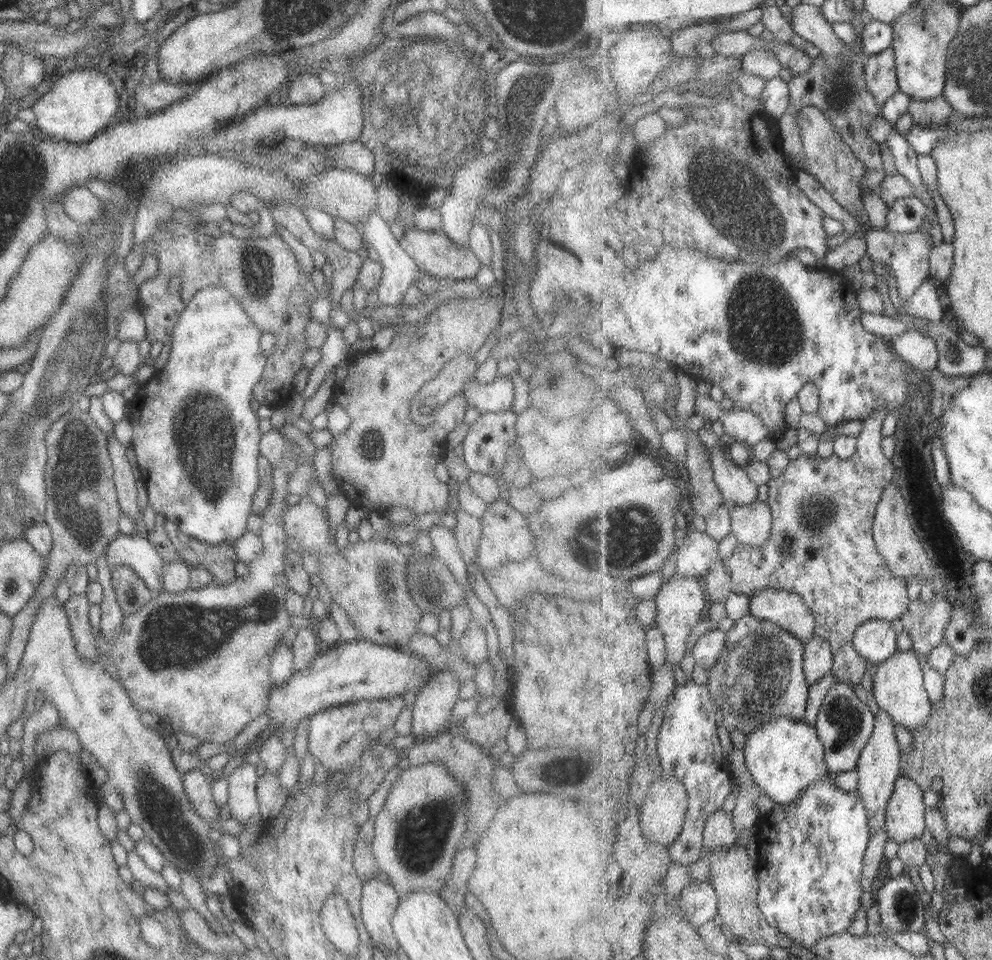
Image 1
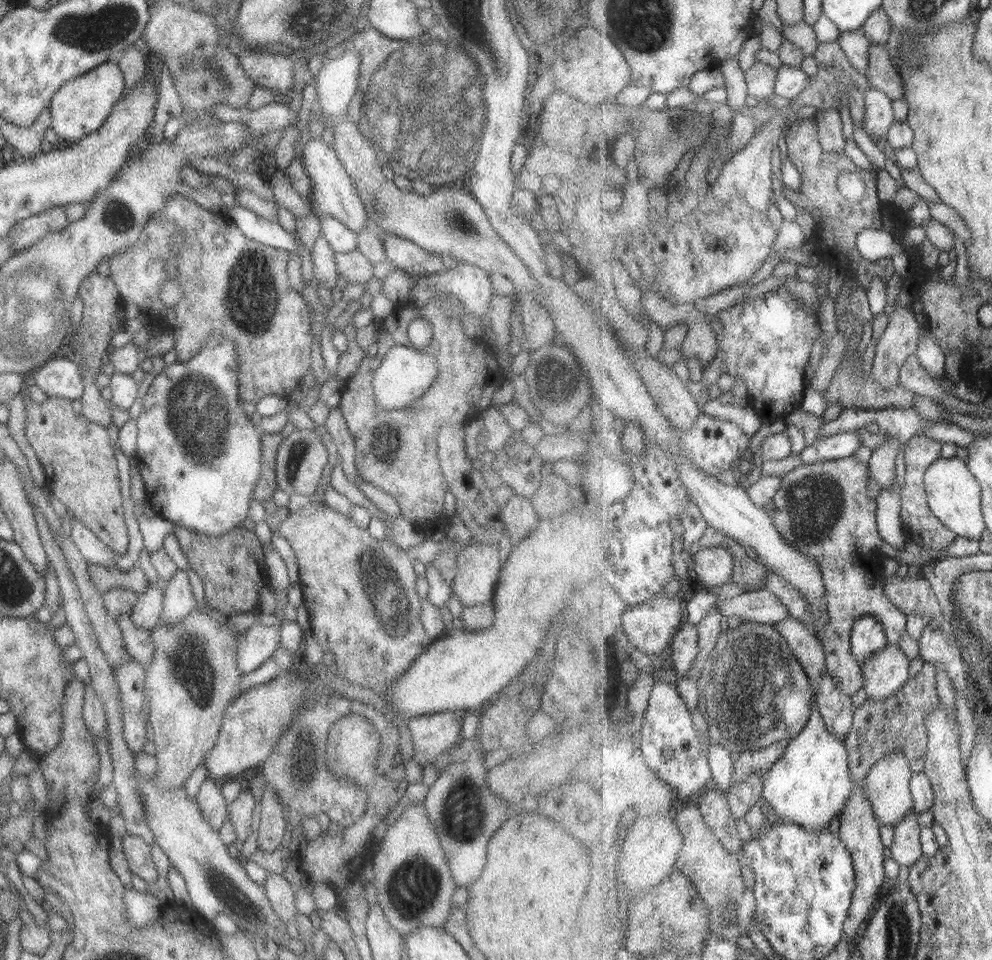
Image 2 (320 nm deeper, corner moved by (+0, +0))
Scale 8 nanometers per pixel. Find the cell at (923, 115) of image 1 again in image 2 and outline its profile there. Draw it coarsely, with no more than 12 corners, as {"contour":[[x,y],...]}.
{"contour":[[872,43],[873,89],[904,100],[905,85],[886,45]]}

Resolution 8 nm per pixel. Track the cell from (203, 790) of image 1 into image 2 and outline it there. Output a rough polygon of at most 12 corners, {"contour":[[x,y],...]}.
{"contour":[[205,779],[194,798],[203,821],[217,831],[226,820],[219,783]]}

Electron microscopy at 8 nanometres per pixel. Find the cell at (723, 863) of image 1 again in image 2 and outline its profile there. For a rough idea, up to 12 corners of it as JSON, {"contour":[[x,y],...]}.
{"contour":[[694,802],[674,812],[677,870],[707,904],[712,932],[739,942],[758,908],[738,853]]}

